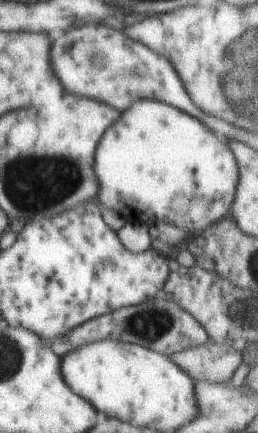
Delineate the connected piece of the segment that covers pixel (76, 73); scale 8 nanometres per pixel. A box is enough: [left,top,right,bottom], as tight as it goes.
[51,25,237,138]

